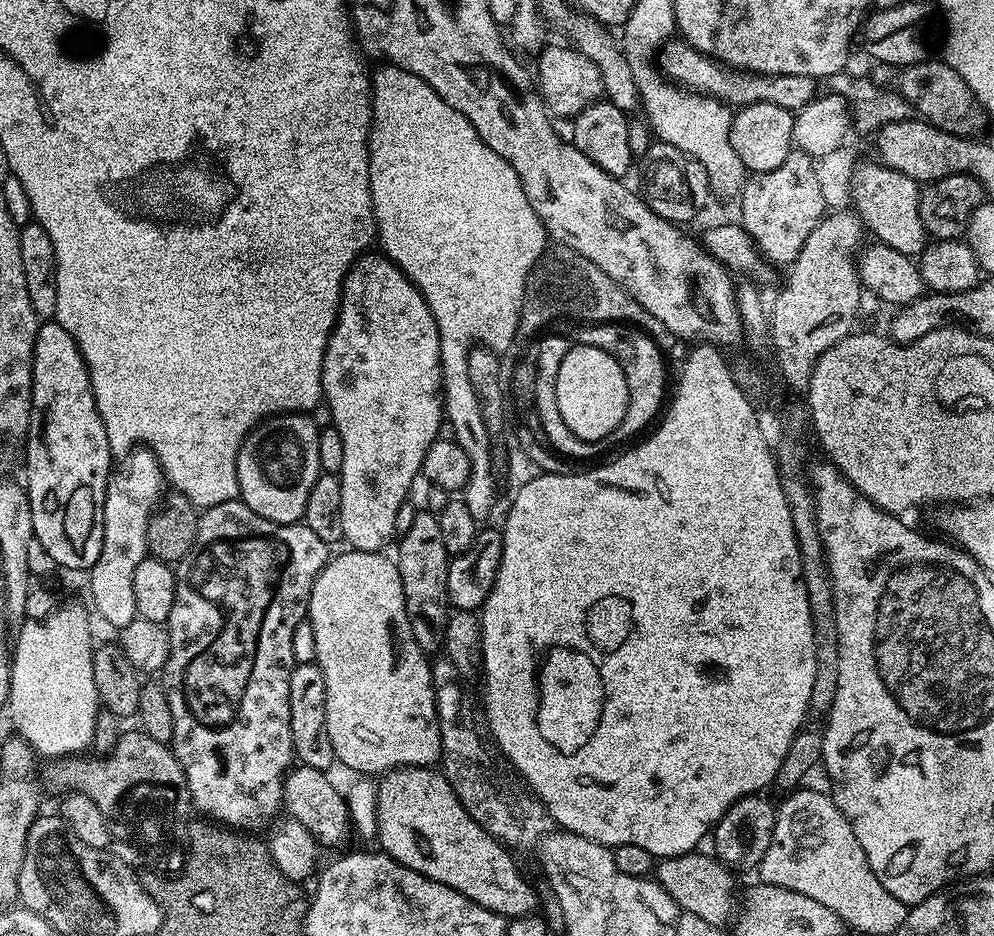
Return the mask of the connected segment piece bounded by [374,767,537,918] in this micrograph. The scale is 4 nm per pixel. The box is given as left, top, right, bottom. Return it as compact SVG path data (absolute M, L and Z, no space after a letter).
M431 767L391 769L379 777L376 798L374 840L380 843L379 851L499 916L531 916L537 911L536 892L520 873L513 853L466 812L439 771Z

